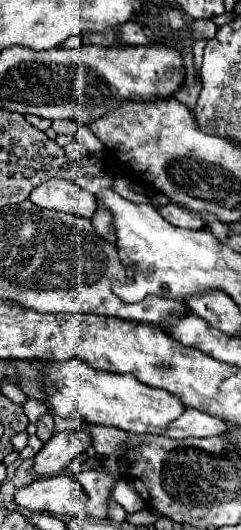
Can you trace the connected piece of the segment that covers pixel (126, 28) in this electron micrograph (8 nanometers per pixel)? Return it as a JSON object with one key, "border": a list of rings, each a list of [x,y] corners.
{"border":[[[127,21],[123,27],[121,27],[121,39],[127,43],[127,45],[151,45],[153,41],[143,33],[143,29],[133,23],[133,21]]]}

